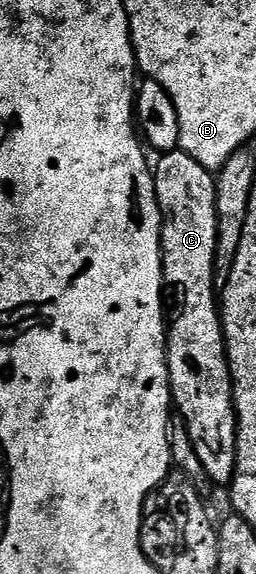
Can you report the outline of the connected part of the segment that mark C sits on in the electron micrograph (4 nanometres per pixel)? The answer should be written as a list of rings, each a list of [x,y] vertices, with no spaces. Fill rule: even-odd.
[[[178,149],[166,152],[160,159],[163,160],[159,164],[157,162],[154,164],[153,174],[155,176],[155,195],[159,198],[159,211],[163,215],[163,278],[168,288],[180,287],[183,290],[183,304],[179,307],[179,316],[175,320],[173,318],[170,320],[167,333],[167,364],[171,374],[171,397],[178,414],[189,429],[189,437],[197,449],[197,457],[201,457],[201,465],[205,469],[207,479],[210,482],[227,485],[235,478],[235,466],[237,465],[237,453],[239,452],[239,424],[235,413],[235,385],[231,382],[231,363],[227,359],[227,340],[223,333],[221,299],[217,294],[215,285],[215,254],[217,253],[216,176],[212,172],[205,170],[197,161],[193,161],[193,157],[189,157]]]

